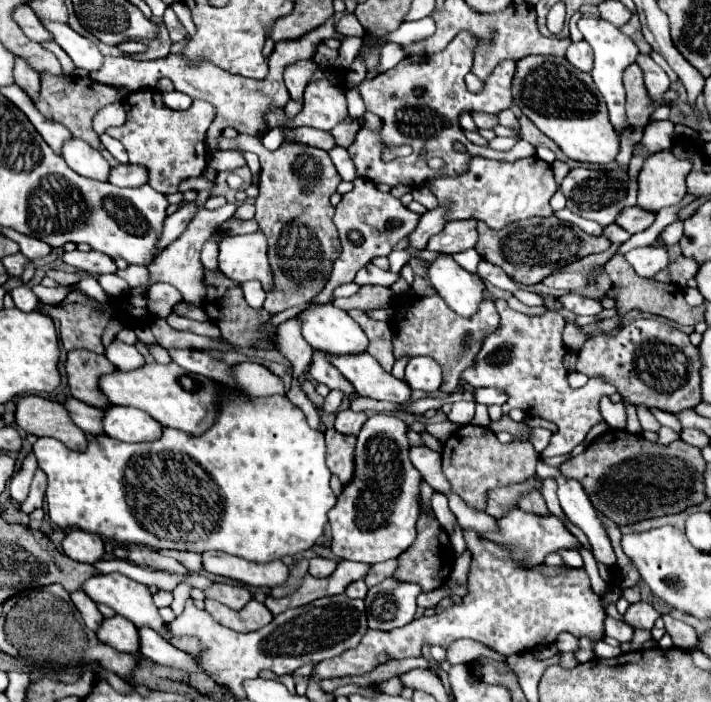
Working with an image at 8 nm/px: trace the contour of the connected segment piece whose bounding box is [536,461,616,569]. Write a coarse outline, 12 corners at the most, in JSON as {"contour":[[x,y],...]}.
{"contour":[[538,461],[542,479],[556,479],[558,499],[588,535],[594,559],[612,569],[616,555],[578,481]]}

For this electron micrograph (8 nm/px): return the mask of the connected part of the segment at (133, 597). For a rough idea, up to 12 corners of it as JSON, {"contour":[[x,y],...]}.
{"contour":[[122,573],[94,575],[84,593],[112,607],[134,625],[160,635],[158,615],[146,585]]}

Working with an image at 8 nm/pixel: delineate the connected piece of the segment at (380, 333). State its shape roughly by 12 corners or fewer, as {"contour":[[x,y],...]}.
{"contour":[[352,309],[348,315],[362,327],[368,353],[392,371],[394,347],[390,323]]}

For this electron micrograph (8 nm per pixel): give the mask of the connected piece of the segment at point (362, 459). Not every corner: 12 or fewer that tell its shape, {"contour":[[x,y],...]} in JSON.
{"contour":[[372,415],[328,513],[332,553],[380,563],[416,539],[408,427]]}

